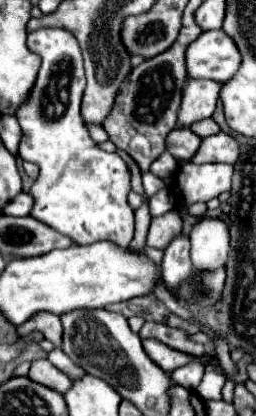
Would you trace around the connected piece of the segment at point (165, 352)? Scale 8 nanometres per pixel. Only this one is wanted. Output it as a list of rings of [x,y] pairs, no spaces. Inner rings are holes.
[[[143,339],[143,347],[147,351],[147,355],[167,373],[175,371],[177,367],[181,365],[187,365],[191,361],[197,361],[201,365],[211,365],[211,361],[217,361],[217,357],[211,357],[211,355],[201,355],[201,357],[193,357],[193,355],[187,355],[187,353],[181,353],[181,351],[175,351],[167,345],[163,345],[161,341],[157,339]]]

